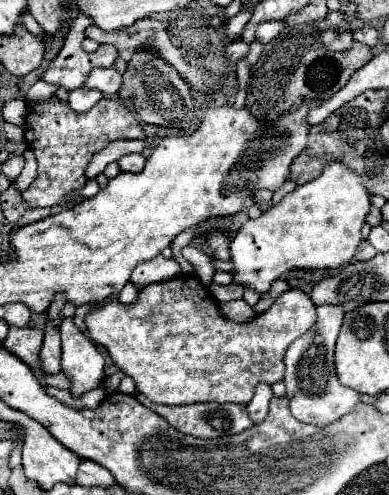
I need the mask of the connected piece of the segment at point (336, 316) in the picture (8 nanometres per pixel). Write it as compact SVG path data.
M323 304L317 306L317 322L313 328L309 328L301 338L297 338L287 354L285 354L285 386L289 396L291 414L313 426L329 426L335 420L339 420L343 414L353 410L353 406L359 402L359 394L353 388L345 388L335 374L333 364L333 352L335 352L335 340L343 322L343 310L341 306Z

